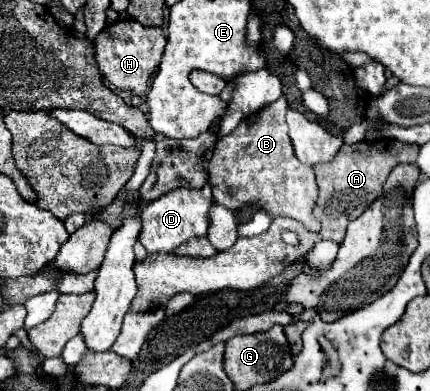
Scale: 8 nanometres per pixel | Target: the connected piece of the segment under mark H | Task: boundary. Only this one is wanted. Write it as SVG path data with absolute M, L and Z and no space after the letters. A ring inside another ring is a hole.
M126 18L108 24L94 40L94 58L104 76L104 80L120 90L130 90L138 96L146 96L150 78L158 70L160 58L164 54L167 38L162 28L142 26L140 22Z

